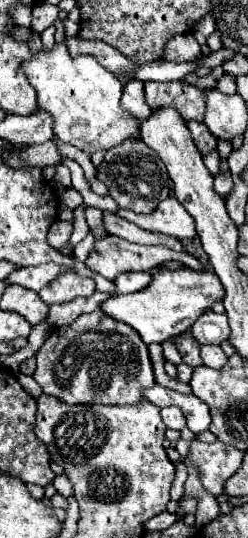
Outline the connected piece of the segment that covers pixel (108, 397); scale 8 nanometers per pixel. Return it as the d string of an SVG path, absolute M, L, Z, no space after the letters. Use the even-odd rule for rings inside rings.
M102 310L82 314L68 326L52 328L36 352L36 372L32 376L44 394L68 404L130 404L142 400L140 388L154 386L148 346L140 334ZM108 364L112 366L110 378Z

